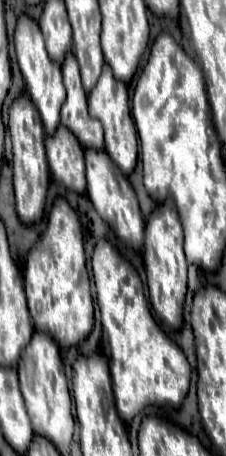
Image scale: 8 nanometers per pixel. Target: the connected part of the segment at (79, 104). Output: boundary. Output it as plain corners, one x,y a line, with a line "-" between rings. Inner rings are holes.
72,52
66,54
62,64
62,78
68,96
60,110
60,122
78,138
82,148
102,150
102,124
98,124
98,120
88,114
86,92
82,88
78,62
74,60

